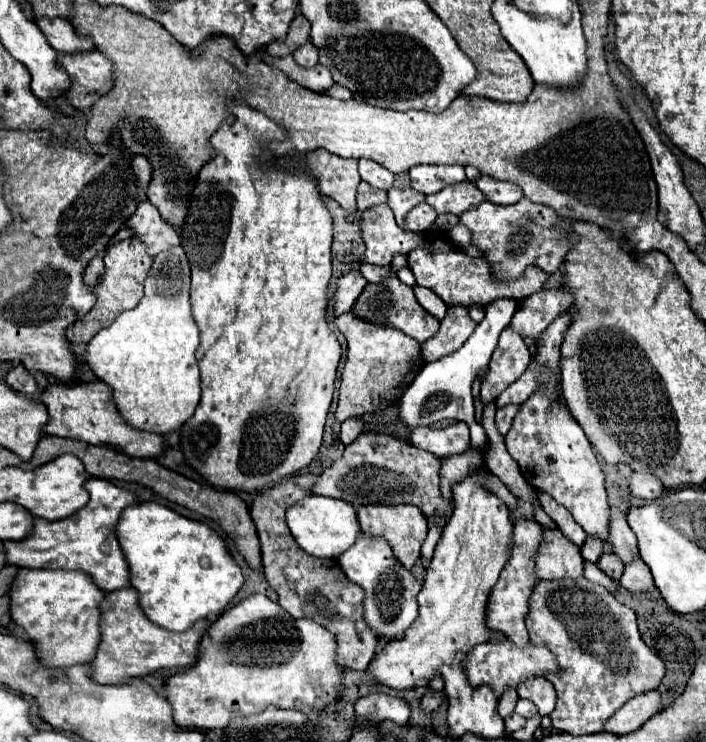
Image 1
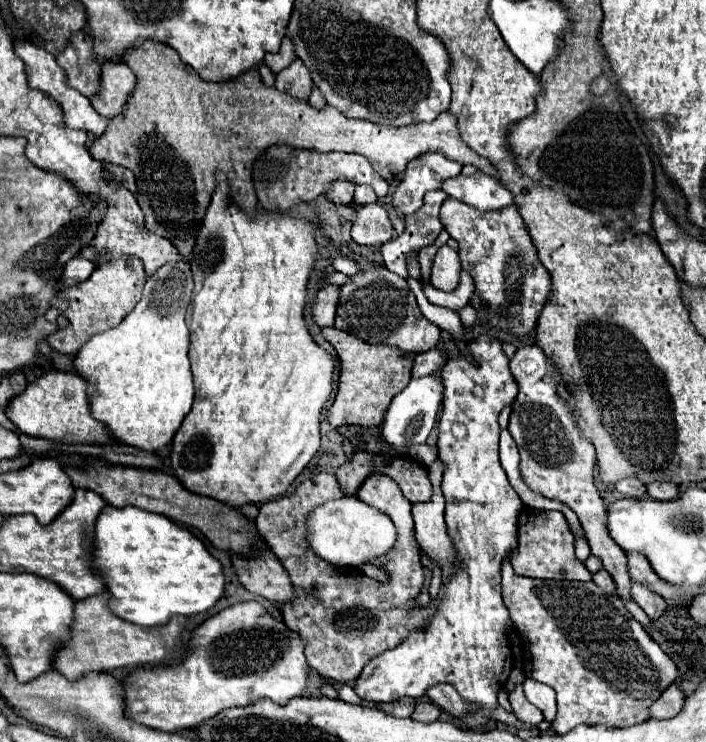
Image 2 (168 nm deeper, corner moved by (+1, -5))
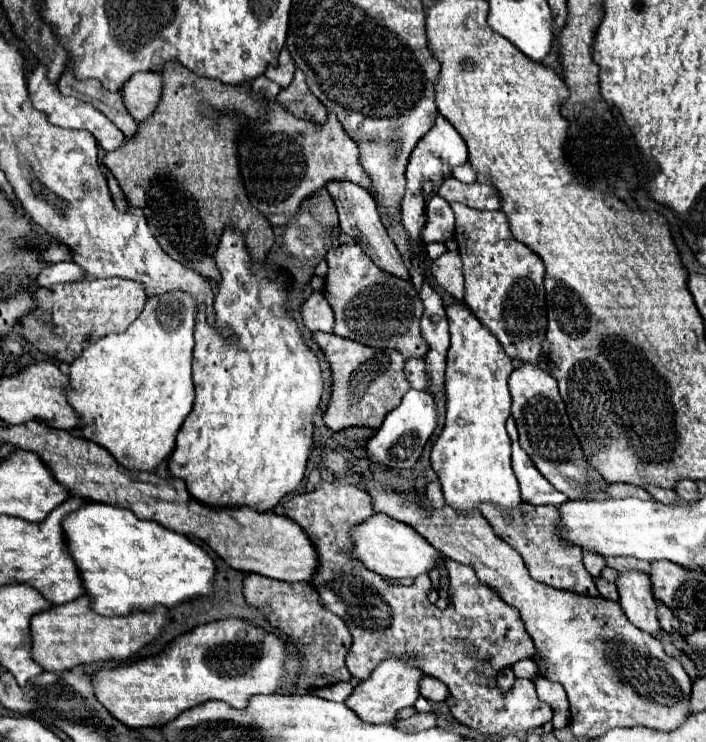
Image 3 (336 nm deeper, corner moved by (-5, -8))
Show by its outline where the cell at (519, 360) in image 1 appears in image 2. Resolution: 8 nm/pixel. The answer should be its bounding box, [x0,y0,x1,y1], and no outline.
[355,336,523,726]

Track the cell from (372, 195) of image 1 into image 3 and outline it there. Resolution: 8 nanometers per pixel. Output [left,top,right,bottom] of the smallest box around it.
[449,201,547,363]

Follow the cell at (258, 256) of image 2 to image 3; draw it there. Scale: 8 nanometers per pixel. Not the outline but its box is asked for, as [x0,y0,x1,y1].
[169,227,325,511]

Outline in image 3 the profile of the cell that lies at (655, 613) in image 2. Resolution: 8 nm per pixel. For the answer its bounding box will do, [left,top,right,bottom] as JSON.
[657,601,679,633]

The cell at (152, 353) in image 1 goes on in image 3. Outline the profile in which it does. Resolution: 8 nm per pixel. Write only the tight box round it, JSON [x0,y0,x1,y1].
[67,291,195,471]

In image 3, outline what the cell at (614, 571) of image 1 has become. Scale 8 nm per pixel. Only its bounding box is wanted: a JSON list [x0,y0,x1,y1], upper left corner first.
[597,577,617,601]

